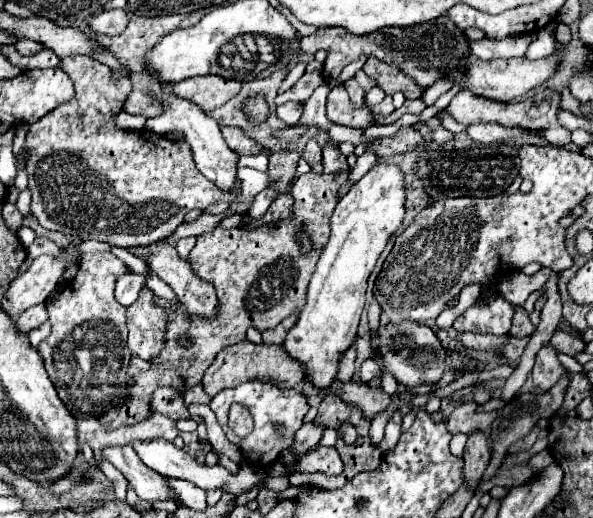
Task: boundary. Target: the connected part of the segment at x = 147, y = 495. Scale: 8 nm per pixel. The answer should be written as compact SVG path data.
M110 447L104 451L104 457L122 471L122 475L128 479L128 485L136 491L136 495L142 501L178 501L178 493L174 493L168 487L168 481L164 477L160 477L158 473L154 473L152 469L148 469L140 457L136 455L134 447Z

